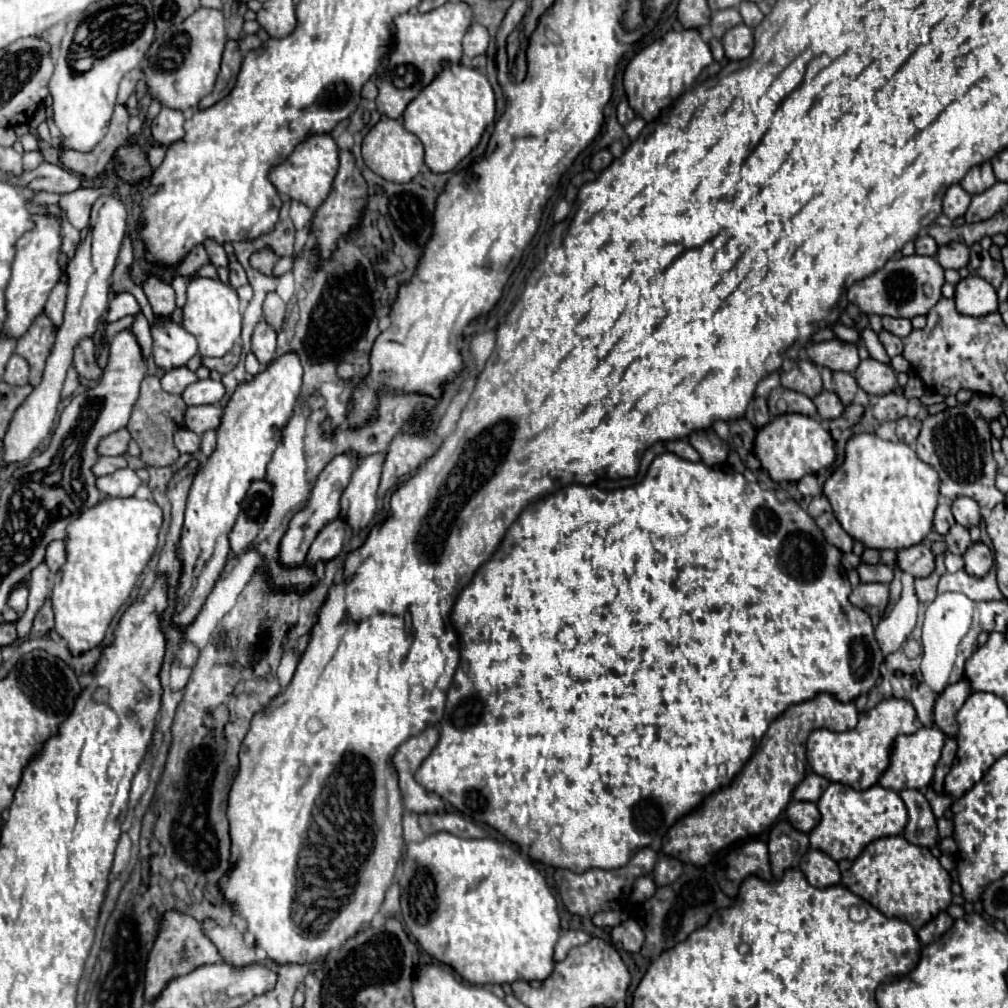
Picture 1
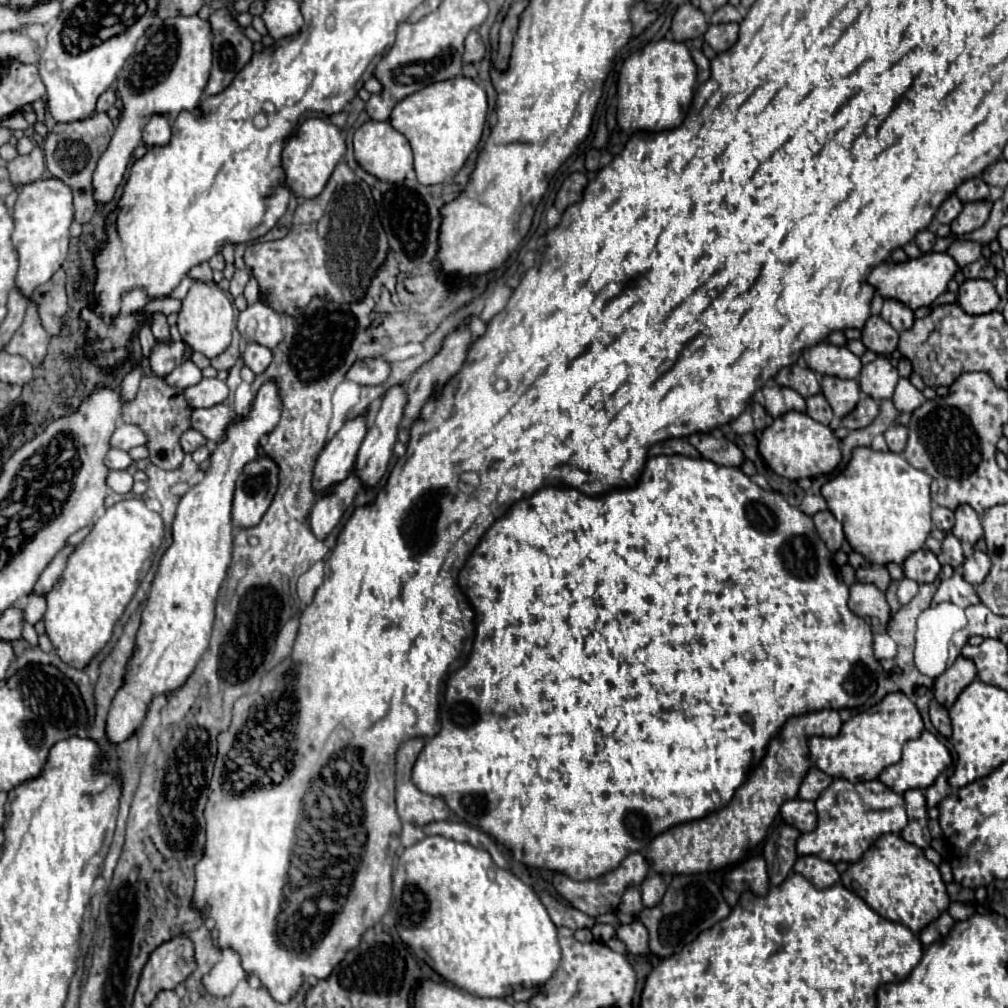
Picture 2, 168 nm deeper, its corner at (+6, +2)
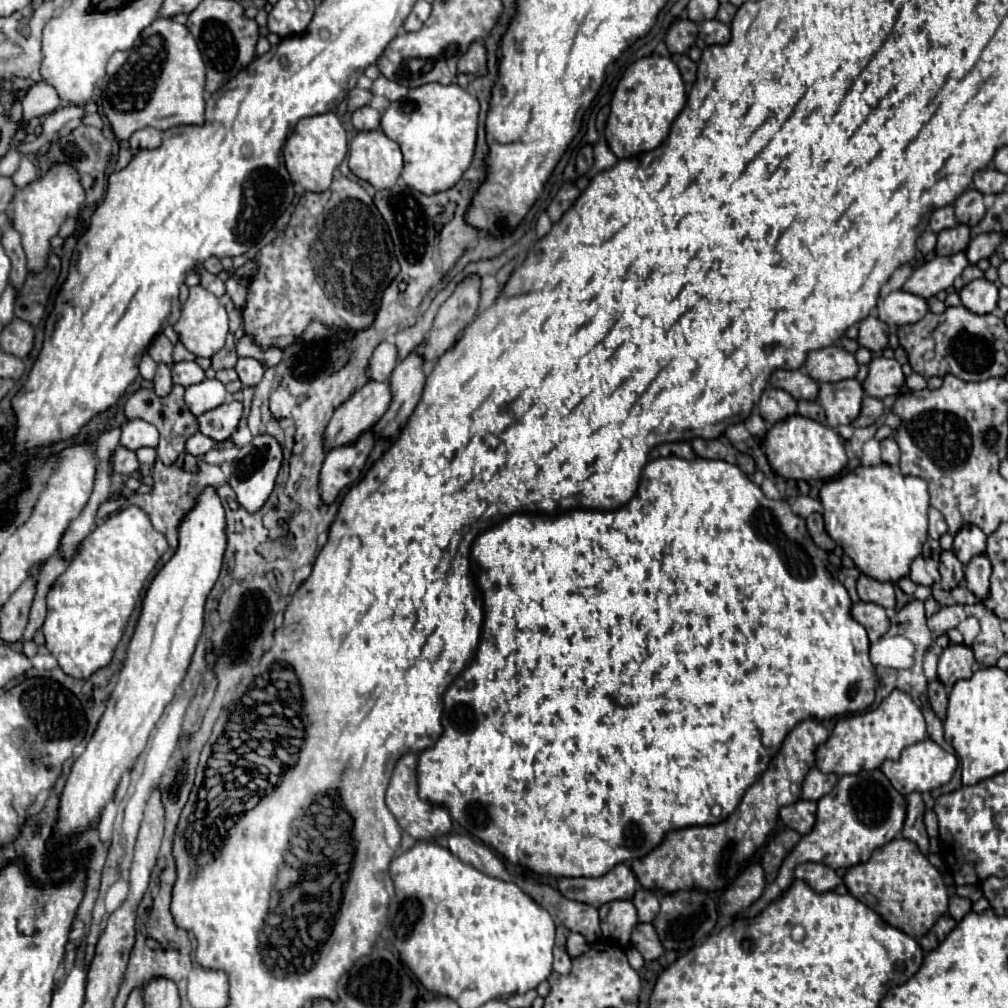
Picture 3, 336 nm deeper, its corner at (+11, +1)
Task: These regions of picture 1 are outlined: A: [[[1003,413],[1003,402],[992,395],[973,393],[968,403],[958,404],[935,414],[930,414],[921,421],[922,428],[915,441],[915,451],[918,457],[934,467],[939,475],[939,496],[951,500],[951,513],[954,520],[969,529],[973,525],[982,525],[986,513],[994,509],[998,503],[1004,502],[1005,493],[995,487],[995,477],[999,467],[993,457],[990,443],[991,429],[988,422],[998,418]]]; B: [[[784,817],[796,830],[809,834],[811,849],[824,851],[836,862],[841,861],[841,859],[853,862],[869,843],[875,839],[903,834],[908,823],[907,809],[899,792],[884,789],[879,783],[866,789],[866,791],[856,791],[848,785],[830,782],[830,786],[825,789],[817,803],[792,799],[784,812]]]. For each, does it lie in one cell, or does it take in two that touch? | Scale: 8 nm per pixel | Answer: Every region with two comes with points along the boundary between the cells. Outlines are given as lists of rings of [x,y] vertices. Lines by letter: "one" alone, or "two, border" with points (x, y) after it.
A: two, border (951, 500), (957, 496), (969, 496), (984, 513)
B: two, border (817, 803), (820, 817), (817, 825), (808, 833)

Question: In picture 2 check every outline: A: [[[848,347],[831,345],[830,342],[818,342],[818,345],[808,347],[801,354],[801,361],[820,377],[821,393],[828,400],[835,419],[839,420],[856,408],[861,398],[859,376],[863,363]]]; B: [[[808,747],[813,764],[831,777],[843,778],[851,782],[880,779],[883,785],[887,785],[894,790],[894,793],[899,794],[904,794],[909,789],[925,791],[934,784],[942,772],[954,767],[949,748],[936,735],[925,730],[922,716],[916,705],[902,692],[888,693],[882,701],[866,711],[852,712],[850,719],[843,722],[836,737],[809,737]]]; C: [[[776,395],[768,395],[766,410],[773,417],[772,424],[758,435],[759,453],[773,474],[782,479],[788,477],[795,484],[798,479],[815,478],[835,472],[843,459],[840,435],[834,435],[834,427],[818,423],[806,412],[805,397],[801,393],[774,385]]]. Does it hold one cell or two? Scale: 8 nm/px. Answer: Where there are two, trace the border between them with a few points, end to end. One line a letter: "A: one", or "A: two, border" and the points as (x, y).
A: two, border (820, 377), (824, 374), (830, 374), (841, 378), (857, 379)
B: two, border (925, 730), (916, 738), (909, 740), (903, 746), (897, 762), (886, 766), (877, 778)
C: two, border (804, 412), (790, 410), (773, 418)

